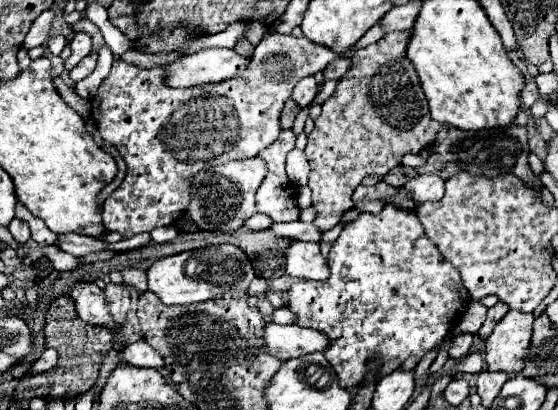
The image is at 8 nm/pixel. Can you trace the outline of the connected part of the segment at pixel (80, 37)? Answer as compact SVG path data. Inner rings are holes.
M75 32L75 36L69 42L69 46L71 46L71 56L65 60L67 70L77 66L91 52L91 38L85 32Z

